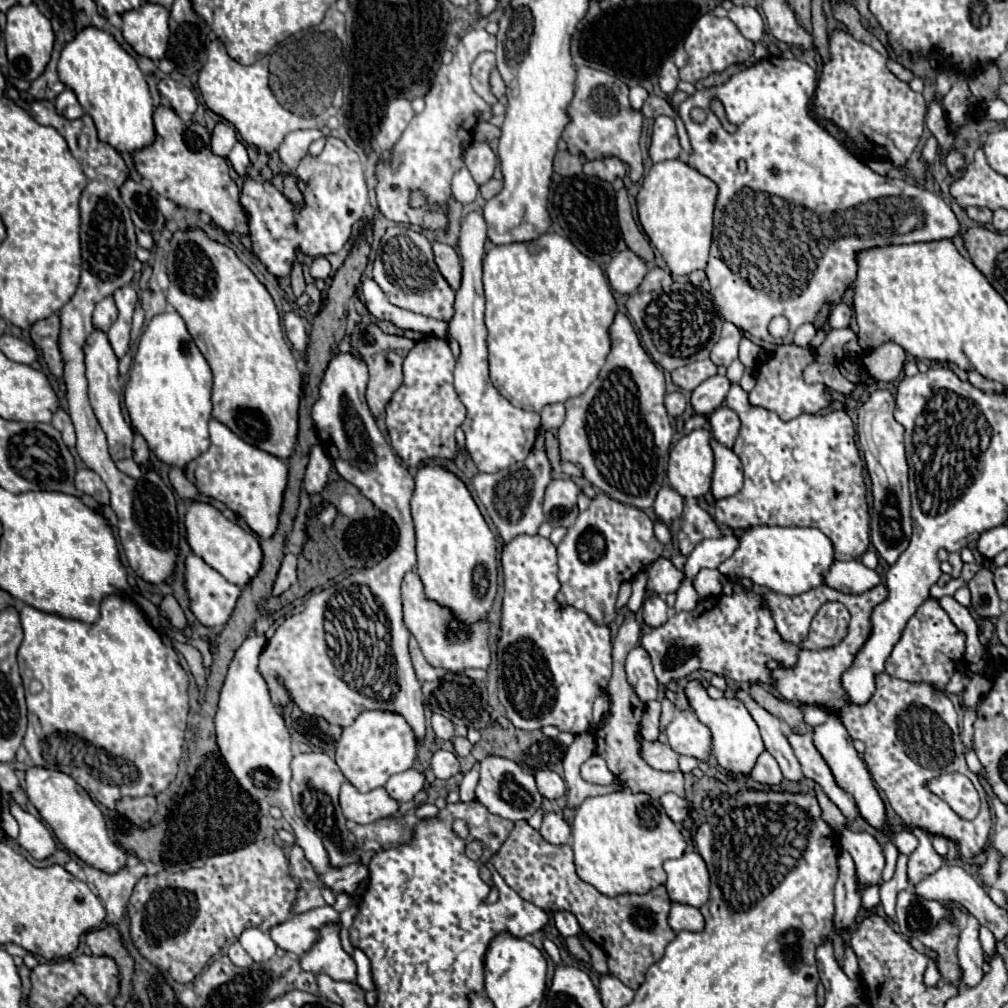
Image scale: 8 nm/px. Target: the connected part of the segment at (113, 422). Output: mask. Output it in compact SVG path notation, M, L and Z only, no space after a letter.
M93 331L85 343L85 365L87 365L87 381L89 381L89 401L95 417L107 435L109 453L113 461L132 457L133 429L127 425L123 413L121 413L122 384L117 371L117 357L107 341L107 335L103 331Z

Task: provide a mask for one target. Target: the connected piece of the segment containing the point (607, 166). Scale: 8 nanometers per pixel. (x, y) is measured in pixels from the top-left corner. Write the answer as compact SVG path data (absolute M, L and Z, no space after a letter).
M607 157L607 159L587 159L583 163L583 173L595 175L603 181L615 181L617 177L625 177L627 165L617 159L617 157Z

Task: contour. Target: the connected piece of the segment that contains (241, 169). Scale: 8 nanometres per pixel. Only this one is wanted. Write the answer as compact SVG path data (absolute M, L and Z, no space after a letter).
M235 143L235 147L231 149L231 153L227 155L229 163L233 165L233 169L239 173L239 175L245 175L245 169L249 165L249 157L247 157L247 149L241 145L241 143Z

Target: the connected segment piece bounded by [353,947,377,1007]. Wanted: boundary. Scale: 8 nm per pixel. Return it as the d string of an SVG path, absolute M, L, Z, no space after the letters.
M355 947L353 959L357 963L357 985L365 991L367 1005L375 1007L377 1005L377 989L375 989L373 975L371 975L371 961L369 961L369 957L359 947Z

